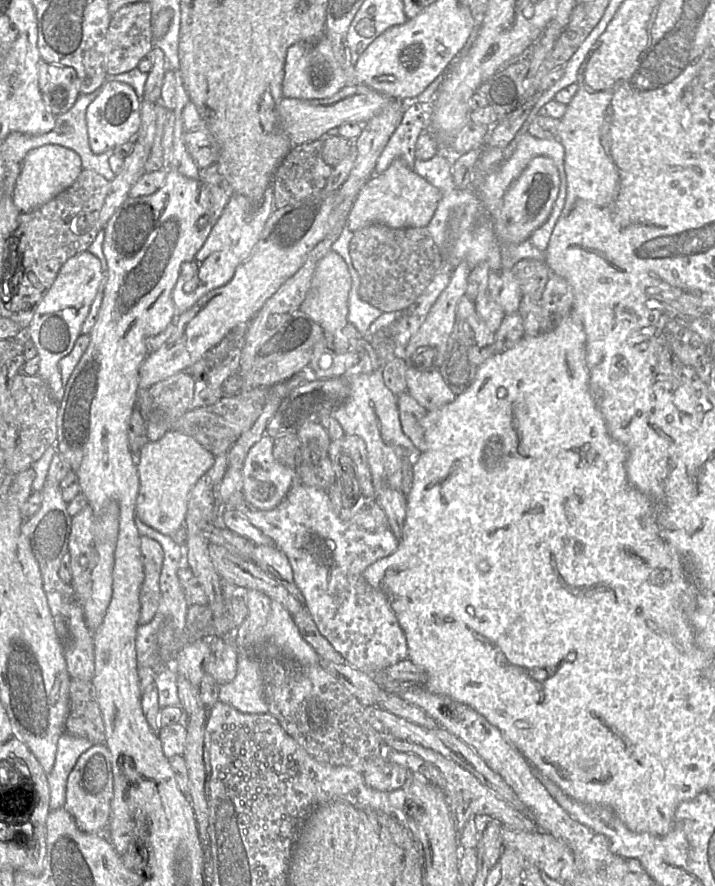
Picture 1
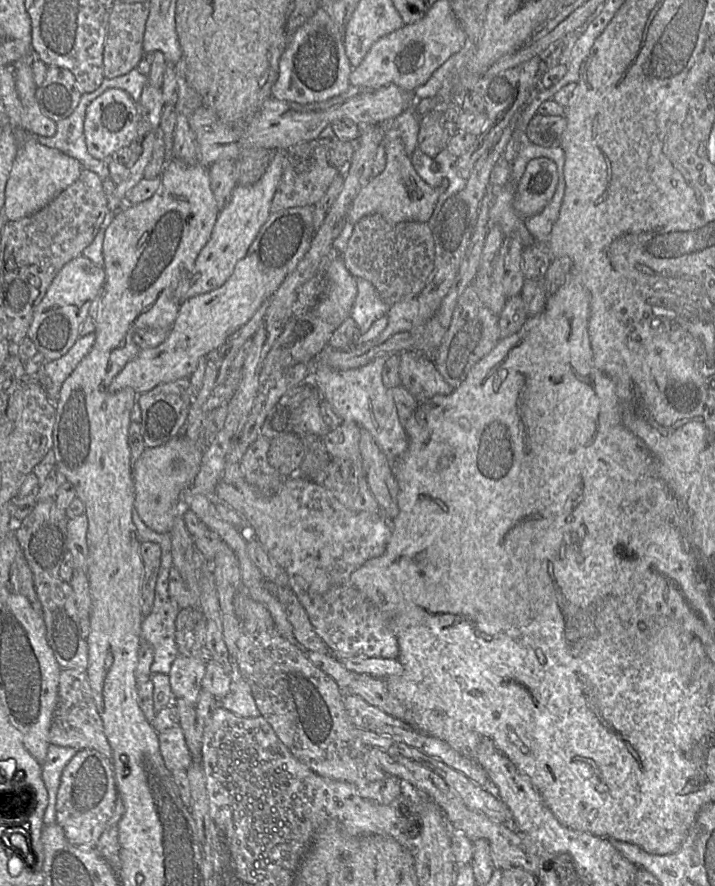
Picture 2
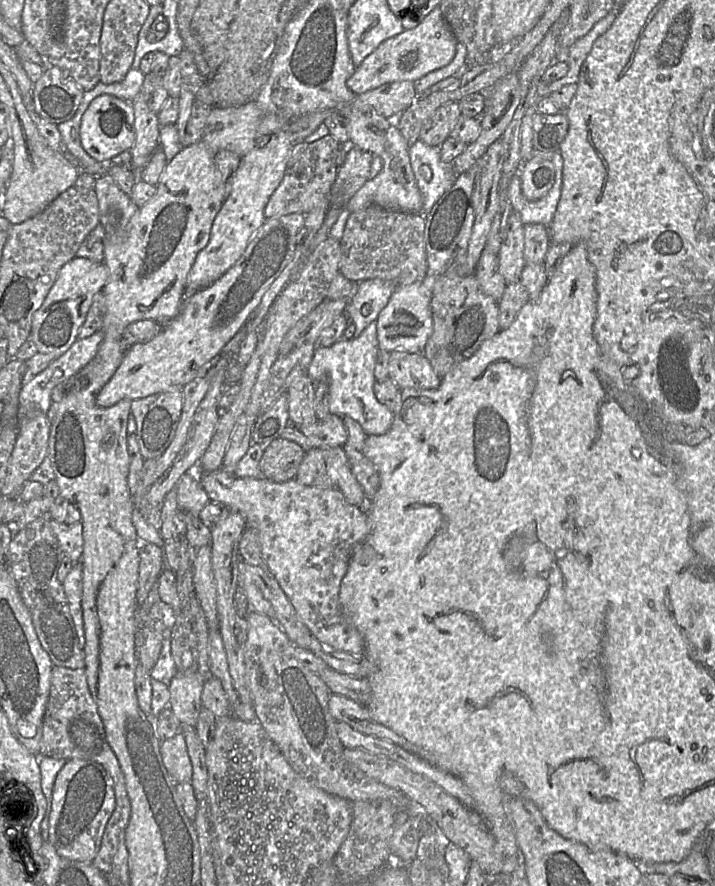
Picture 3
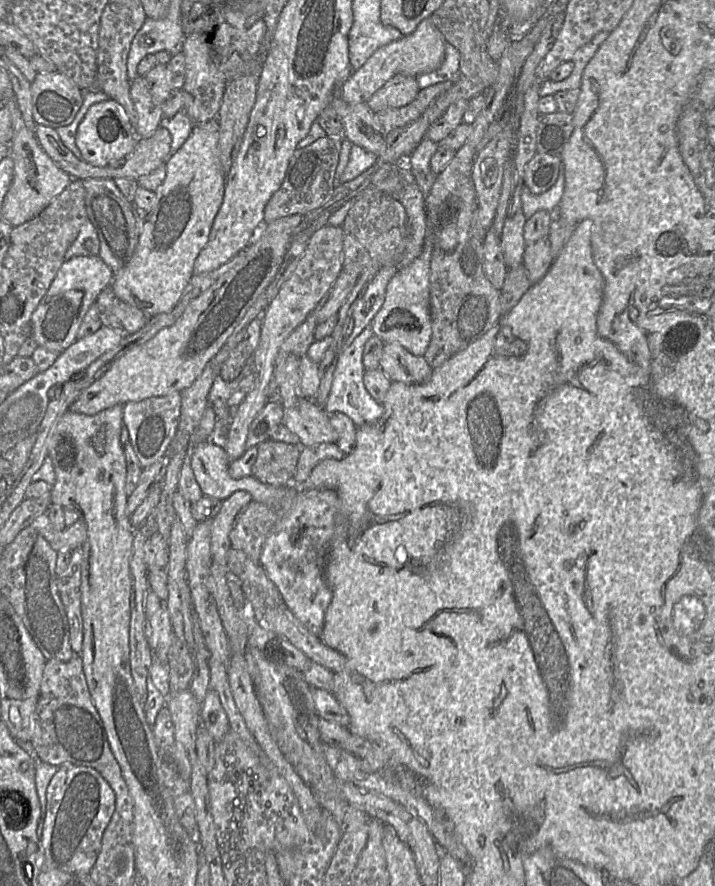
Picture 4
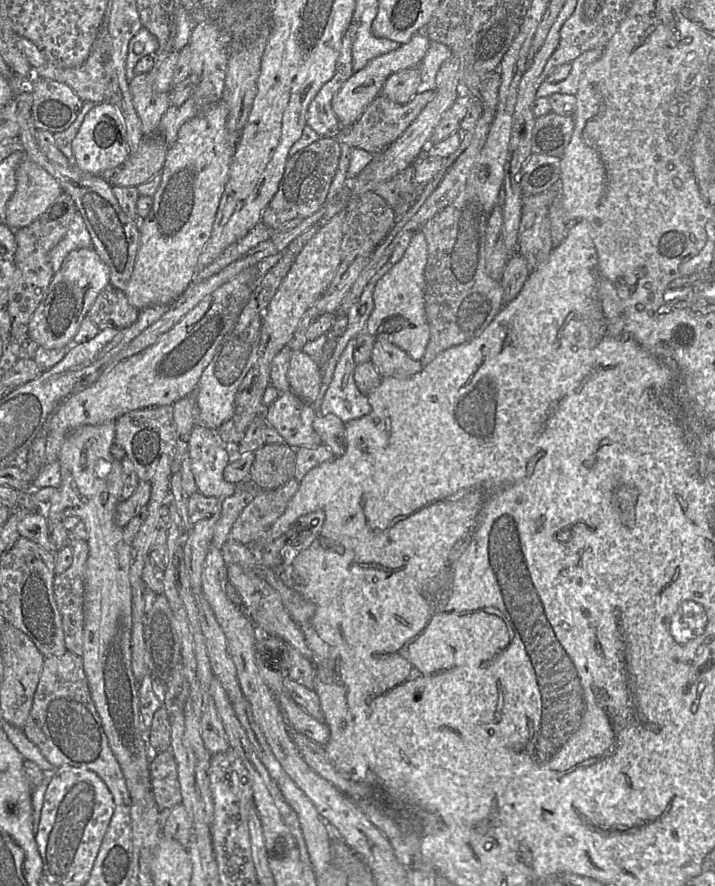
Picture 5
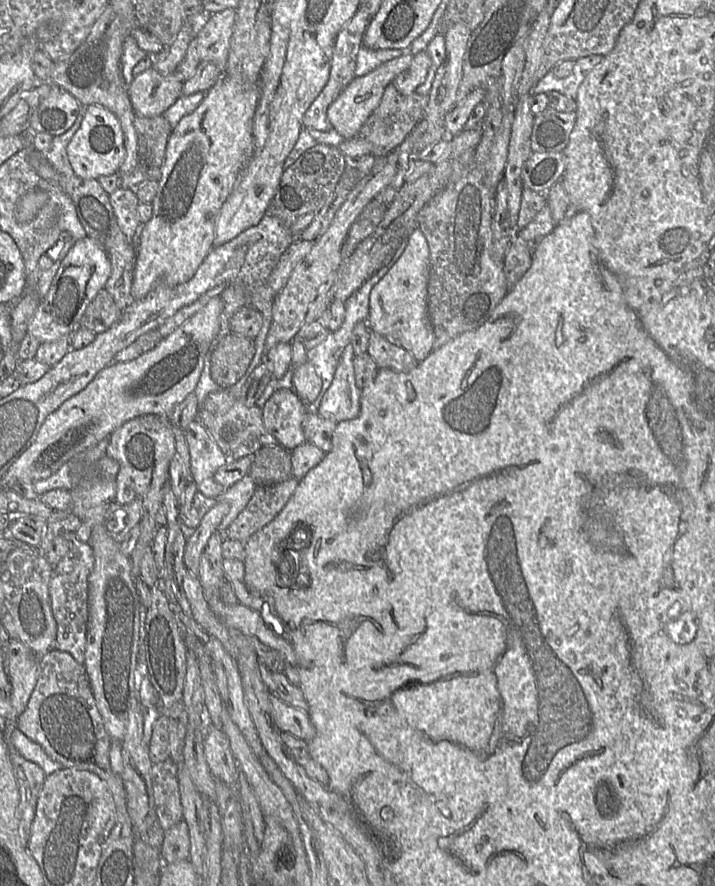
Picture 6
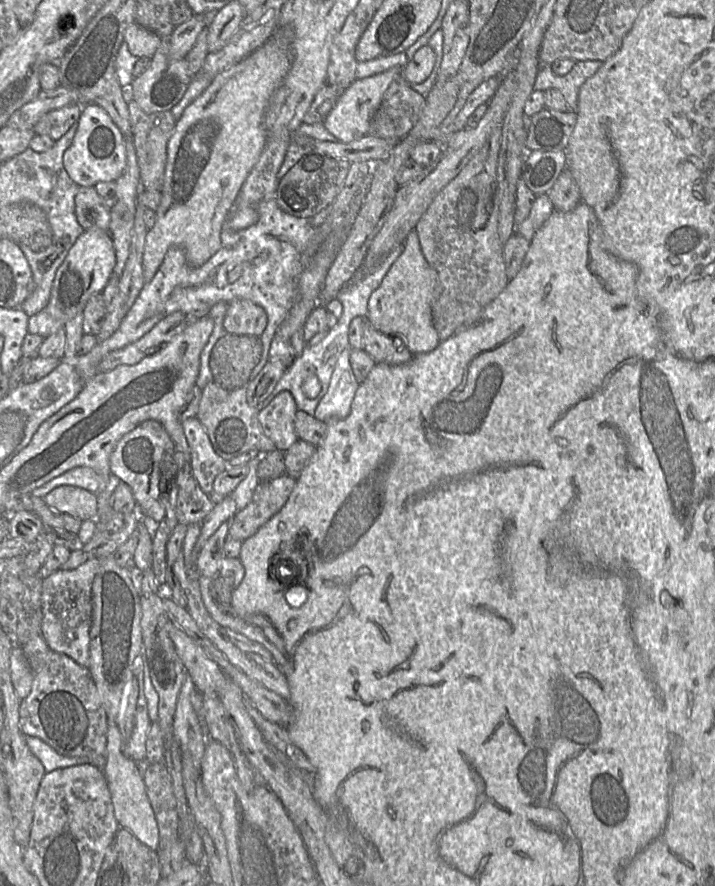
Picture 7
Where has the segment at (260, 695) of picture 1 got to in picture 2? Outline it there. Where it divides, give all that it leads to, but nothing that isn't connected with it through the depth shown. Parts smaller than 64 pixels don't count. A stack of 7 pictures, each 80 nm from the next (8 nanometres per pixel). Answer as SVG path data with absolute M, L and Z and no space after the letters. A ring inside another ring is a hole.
M235 665L234 681L231 684L229 693L218 701L219 707L244 718L260 717L249 684L236 676L236 673L237 667Z

